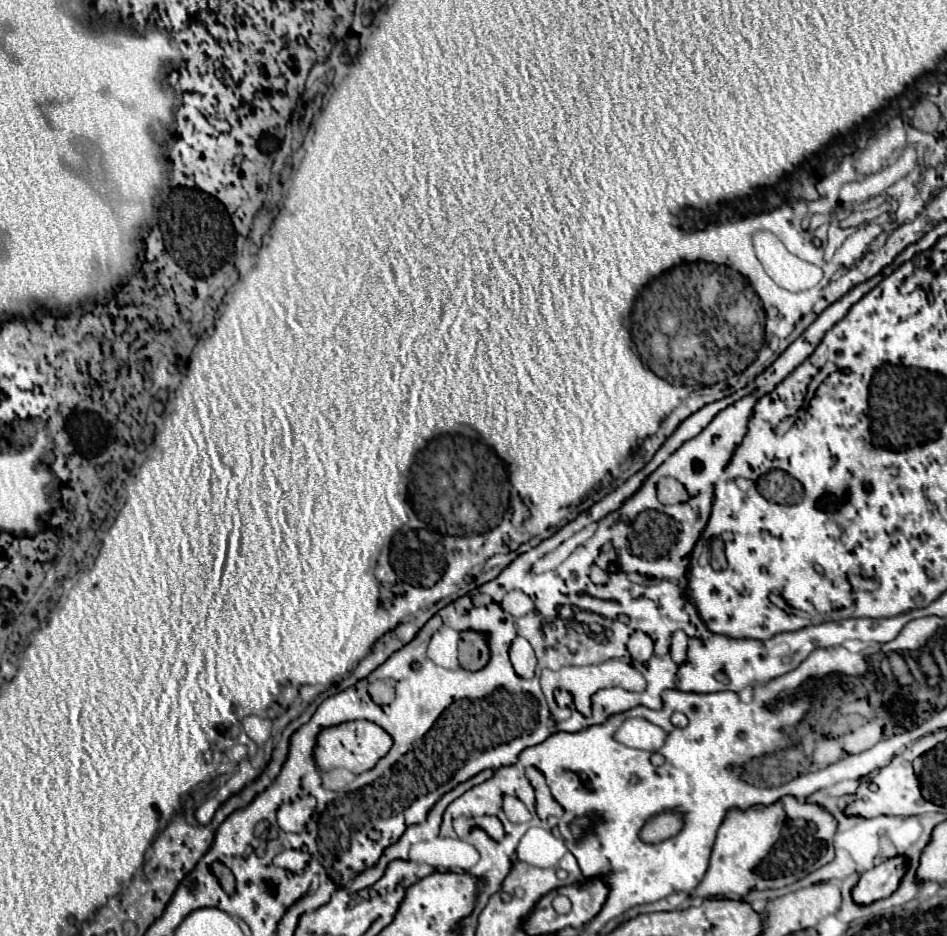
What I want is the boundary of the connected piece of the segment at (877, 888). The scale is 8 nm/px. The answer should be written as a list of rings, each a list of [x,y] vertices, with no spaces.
[[[901,856],[885,860],[883,864],[861,874],[857,886],[853,888],[853,900],[861,904],[869,904],[881,898],[889,898],[897,890],[905,872],[907,872],[907,864]]]

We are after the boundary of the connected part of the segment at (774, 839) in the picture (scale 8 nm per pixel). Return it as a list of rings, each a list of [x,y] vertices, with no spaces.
[[[783,798],[773,806],[757,806],[757,810],[731,810],[729,818],[717,832],[709,870],[701,884],[691,894],[693,898],[743,898],[751,890],[783,888],[793,884],[823,864],[833,860],[833,834],[837,830],[835,818],[821,806]]]

